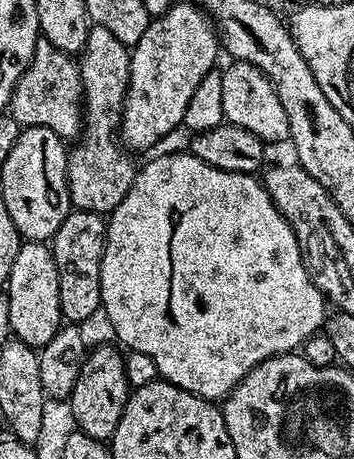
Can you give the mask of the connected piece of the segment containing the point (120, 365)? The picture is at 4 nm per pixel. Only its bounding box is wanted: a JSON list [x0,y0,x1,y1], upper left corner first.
[68,343,132,442]

